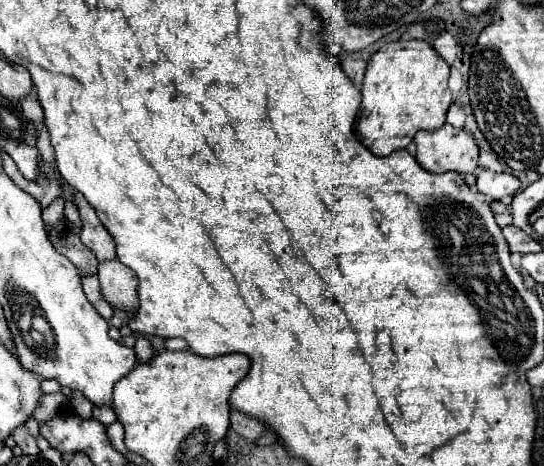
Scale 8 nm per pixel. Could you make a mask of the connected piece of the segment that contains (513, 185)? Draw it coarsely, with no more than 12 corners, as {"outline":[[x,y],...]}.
{"outline":[[479,172],[477,190],[489,200],[513,196],[521,180],[513,174]]}

